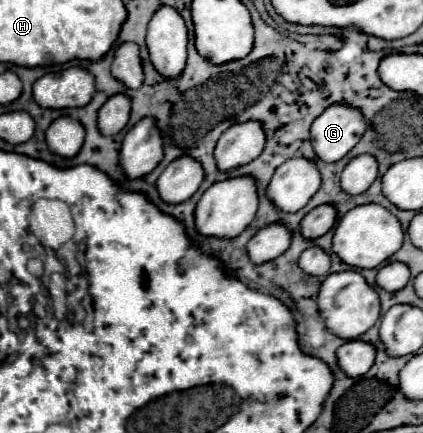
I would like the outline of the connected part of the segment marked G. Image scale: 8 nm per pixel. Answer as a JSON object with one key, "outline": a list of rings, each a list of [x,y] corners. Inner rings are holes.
{"outline":[[[330,105],[310,129],[316,157],[326,163],[340,161],[364,135],[366,121],[358,109]]]}

